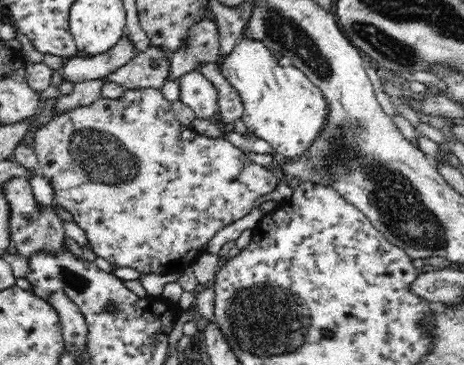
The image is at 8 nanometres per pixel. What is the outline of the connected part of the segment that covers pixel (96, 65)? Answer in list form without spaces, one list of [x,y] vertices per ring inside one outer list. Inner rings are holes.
[[[123,36],[106,54],[88,56],[77,54],[67,59],[61,69],[64,79],[76,85],[85,81],[104,78],[126,65],[138,53],[134,45]]]

